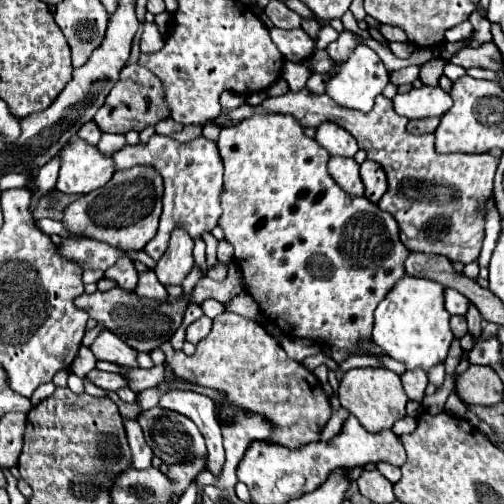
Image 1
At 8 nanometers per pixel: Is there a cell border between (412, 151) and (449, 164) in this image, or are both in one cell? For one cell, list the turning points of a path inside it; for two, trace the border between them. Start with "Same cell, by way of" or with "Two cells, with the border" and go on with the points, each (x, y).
Same cell, by way of (430, 156)

